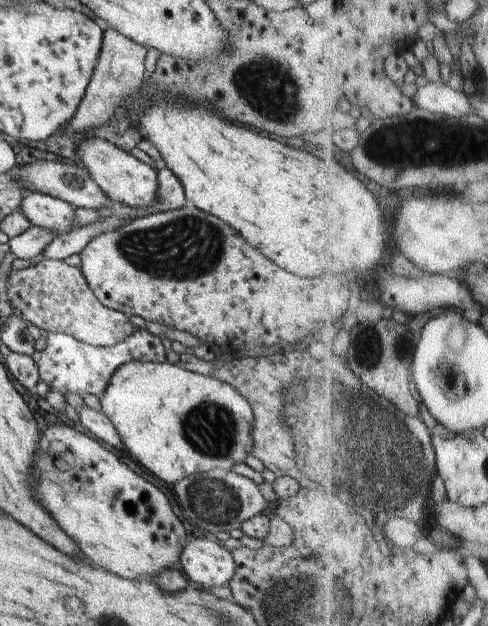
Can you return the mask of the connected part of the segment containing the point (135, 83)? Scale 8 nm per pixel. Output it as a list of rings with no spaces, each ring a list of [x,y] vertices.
[[[113,28],[104,31],[103,46],[99,52],[99,60],[93,72],[93,78],[85,92],[73,119],[62,129],[67,135],[88,132],[103,126],[115,114],[115,109],[133,92],[140,92],[146,79],[145,59],[148,48],[125,38]]]

